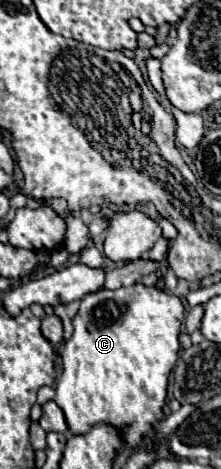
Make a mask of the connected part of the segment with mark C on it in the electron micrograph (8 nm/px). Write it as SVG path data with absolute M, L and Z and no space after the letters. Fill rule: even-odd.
M135 283L115 291L101 289L81 299L81 307L73 317L73 337L61 349L63 373L57 381L55 403L63 409L71 433L87 433L93 423L109 423L121 429L123 443L137 447L161 419L169 373L177 361L179 331L185 307L179 297L157 287Z

